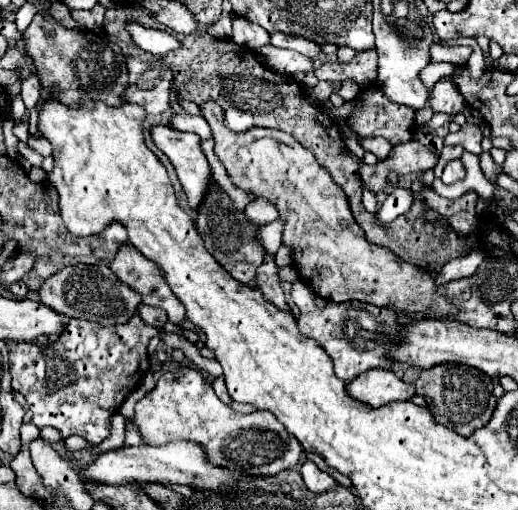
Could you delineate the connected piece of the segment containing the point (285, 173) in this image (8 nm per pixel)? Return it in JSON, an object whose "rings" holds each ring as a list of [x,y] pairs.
{"rings":[[[206,102],[200,106],[200,110],[212,128],[212,136],[216,142],[214,152],[224,164],[232,182],[244,192],[252,194],[256,200],[264,198],[276,206],[278,220],[284,224],[282,244],[292,252],[292,266],[298,278],[306,282],[314,290],[314,294],[336,304],[348,300],[360,300],[376,306],[396,306],[398,310],[406,310],[412,314],[418,312],[422,316],[428,312],[454,314],[454,306],[450,306],[446,300],[442,300],[442,296],[436,294],[434,280],[426,270],[410,262],[398,260],[398,256],[394,256],[394,252],[390,252],[388,248],[370,244],[364,238],[364,232],[354,220],[344,190],[332,180],[330,172],[318,164],[316,156],[310,150],[302,148],[286,132],[272,130],[272,128],[250,128],[246,132],[232,132],[230,128],[226,128],[224,110],[216,102]]]}

